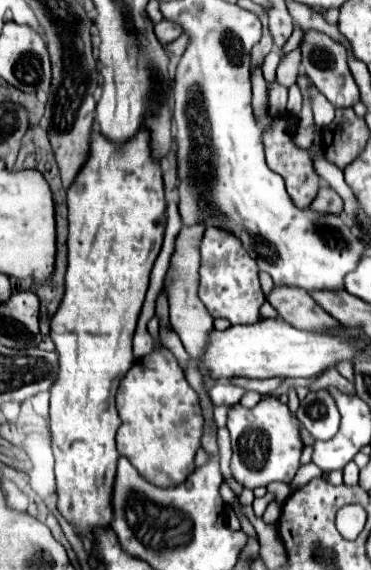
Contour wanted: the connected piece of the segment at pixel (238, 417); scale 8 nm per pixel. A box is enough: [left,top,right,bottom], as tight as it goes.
[227,395,303,489]

